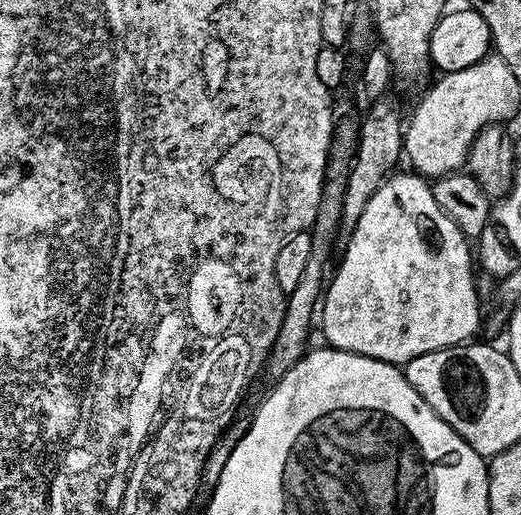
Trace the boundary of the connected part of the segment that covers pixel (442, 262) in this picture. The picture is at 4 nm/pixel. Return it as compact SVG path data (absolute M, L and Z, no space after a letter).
M398 171L387 177L386 182L376 191L376 195L372 195L372 199L368 199L368 207L364 207L364 213L360 215L356 227L348 235L347 241L350 242L346 245L346 254L343 255L338 270L335 273L333 270L328 281L328 288L324 293L324 300L320 305L320 325L322 321L322 333L326 336L325 344L329 348L364 355L372 359L380 359L388 362L389 365L399 367L405 366L407 361L416 359L416 355L424 355L428 351L447 349L453 345L469 342L473 338L470 336L478 329L478 304L480 304L476 284L476 265L472 260L471 242L460 231L460 227L456 227L456 223L452 223L450 216L438 206L427 178L413 171L402 172Z

